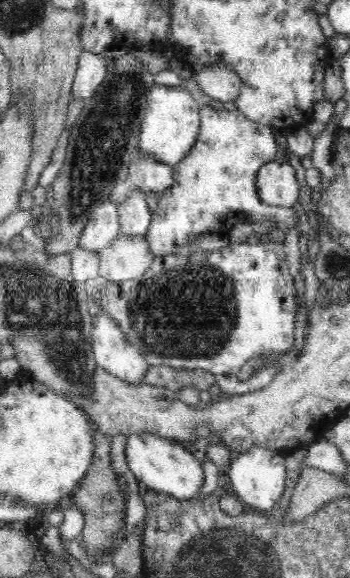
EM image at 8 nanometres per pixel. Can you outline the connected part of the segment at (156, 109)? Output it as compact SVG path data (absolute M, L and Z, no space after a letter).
M155 85L147 96L146 115L140 126L138 153L171 167L190 152L201 125L200 106L184 88Z

